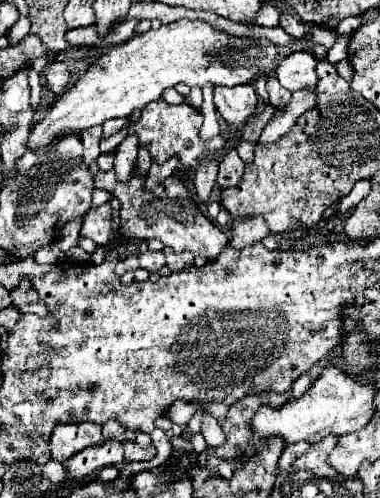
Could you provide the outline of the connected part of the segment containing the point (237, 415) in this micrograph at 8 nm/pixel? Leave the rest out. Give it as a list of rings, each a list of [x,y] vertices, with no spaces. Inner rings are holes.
[[[260,393],[260,395],[248,395],[240,401],[236,401],[226,419],[220,419],[220,425],[226,433],[226,443],[220,447],[214,447],[214,453],[224,457],[224,459],[234,459],[244,453],[248,441],[252,439],[252,429],[250,429],[250,419],[256,413],[256,407],[260,405],[270,405],[270,407],[280,407],[284,401],[288,401],[290,393]]]

